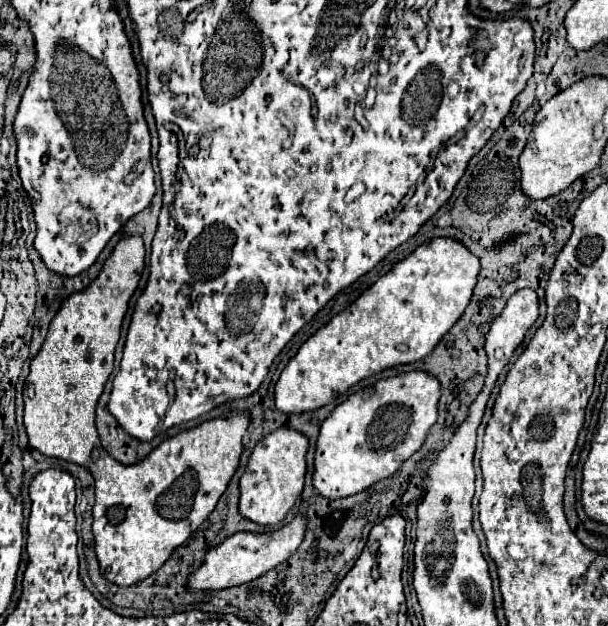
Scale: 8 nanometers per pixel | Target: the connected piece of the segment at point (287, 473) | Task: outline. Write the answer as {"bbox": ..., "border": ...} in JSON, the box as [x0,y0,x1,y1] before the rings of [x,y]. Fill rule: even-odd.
{"bbox":[239,429,309,525],"border":[[[277,429],[259,441],[247,461],[245,473],[239,477],[239,515],[257,525],[275,525],[285,519],[303,491],[307,473],[305,453],[309,441],[295,429]]]}

